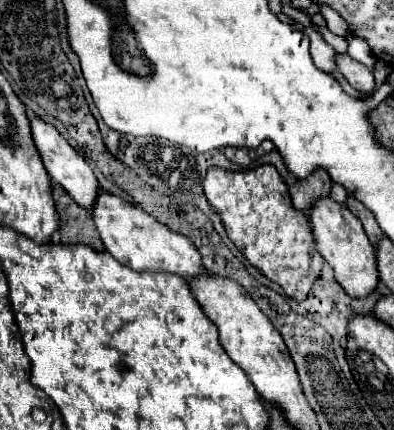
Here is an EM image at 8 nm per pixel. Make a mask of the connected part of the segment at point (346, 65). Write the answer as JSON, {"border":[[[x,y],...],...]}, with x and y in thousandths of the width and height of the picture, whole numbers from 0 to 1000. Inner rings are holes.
{"border":[[[855,123],[850,151],[855,151],[855,165],[886,188],[886,198],[901,202],[911,216],[947,212],[947,202],[952,202],[947,170],[926,151],[916,151],[911,142],[901,142],[886,123]]]}

